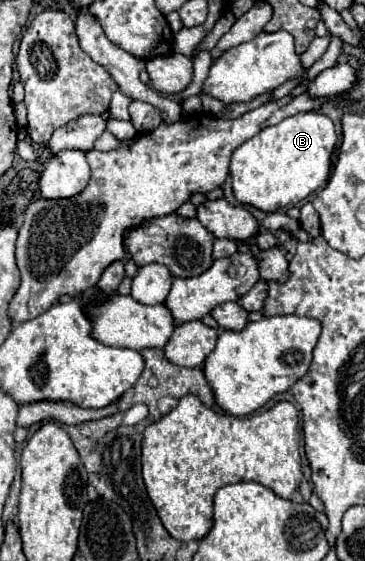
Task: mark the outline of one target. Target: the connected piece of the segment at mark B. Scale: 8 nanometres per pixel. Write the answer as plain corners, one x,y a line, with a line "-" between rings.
318,111
296,113
278,125
262,129
232,153
230,177
234,197
266,213
296,205
328,181
336,139
334,123

